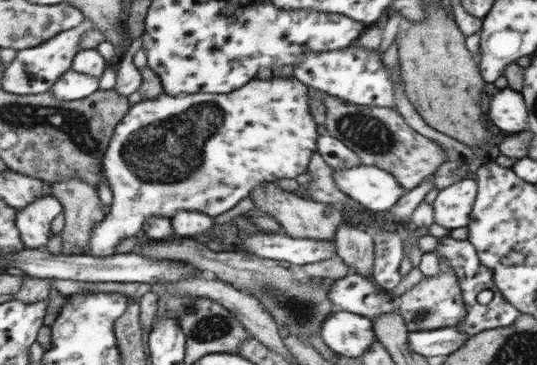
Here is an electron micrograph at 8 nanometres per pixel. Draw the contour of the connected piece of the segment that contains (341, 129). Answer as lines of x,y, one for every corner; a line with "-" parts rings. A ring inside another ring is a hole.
314,88
309,89
309,94
324,100
327,120
323,124
329,134
349,147
363,165
388,171
407,192
422,185
448,161
440,145
416,132
392,107
354,105

